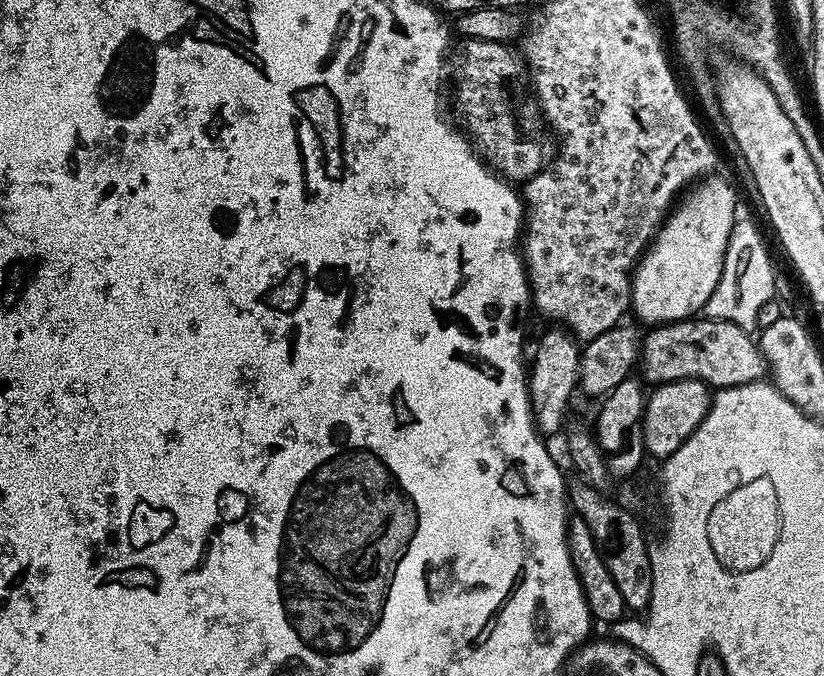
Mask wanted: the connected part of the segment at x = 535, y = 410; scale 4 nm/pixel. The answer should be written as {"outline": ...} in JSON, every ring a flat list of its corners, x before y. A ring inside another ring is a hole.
{"outline":[[552,326,540,340,536,348,536,357,530,360,528,377,528,397,532,400,532,419,541,437,549,438,559,430,564,415,568,412,568,403,572,400,572,391,576,392,579,378,581,345,571,332,560,326]]}

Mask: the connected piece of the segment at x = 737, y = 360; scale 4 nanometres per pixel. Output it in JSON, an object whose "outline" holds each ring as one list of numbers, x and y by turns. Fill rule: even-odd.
{"outline":[[689,318,673,320,649,332,652,333,645,335,640,345,638,372,640,370,639,375,652,386,678,379,696,379,712,390,719,390,765,379,766,365,759,343,748,330,740,329,734,322]]}

